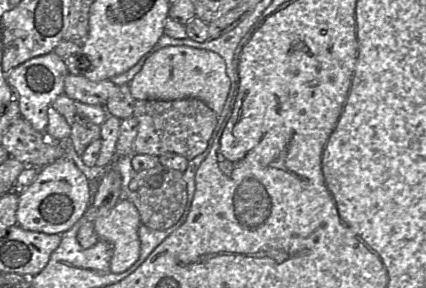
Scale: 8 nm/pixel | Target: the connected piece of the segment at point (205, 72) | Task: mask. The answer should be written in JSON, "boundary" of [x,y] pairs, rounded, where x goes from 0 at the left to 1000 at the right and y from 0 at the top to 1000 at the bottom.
{"boundary":[[[394,160],[354,188],[300,292],[319,347],[467,344],[512,406],[523,392],[542,299],[531,219],[516,191],[441,160]]]}

